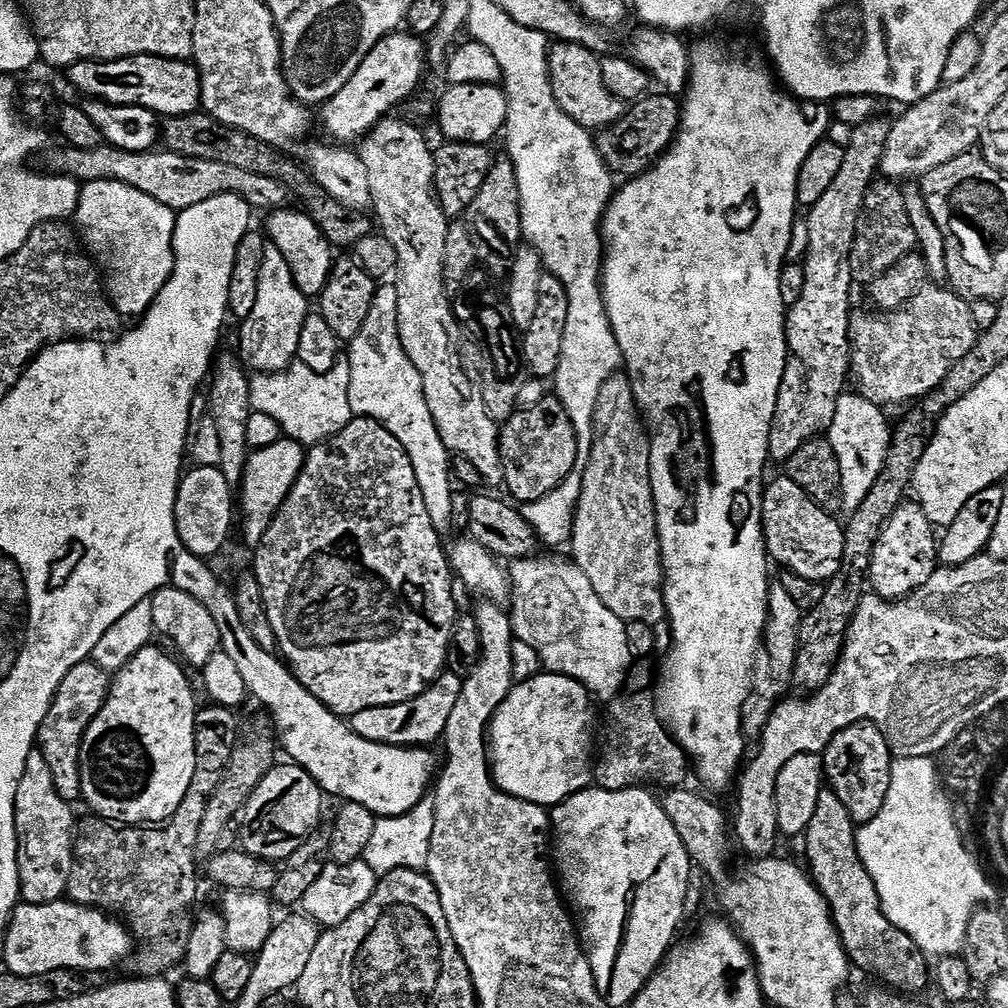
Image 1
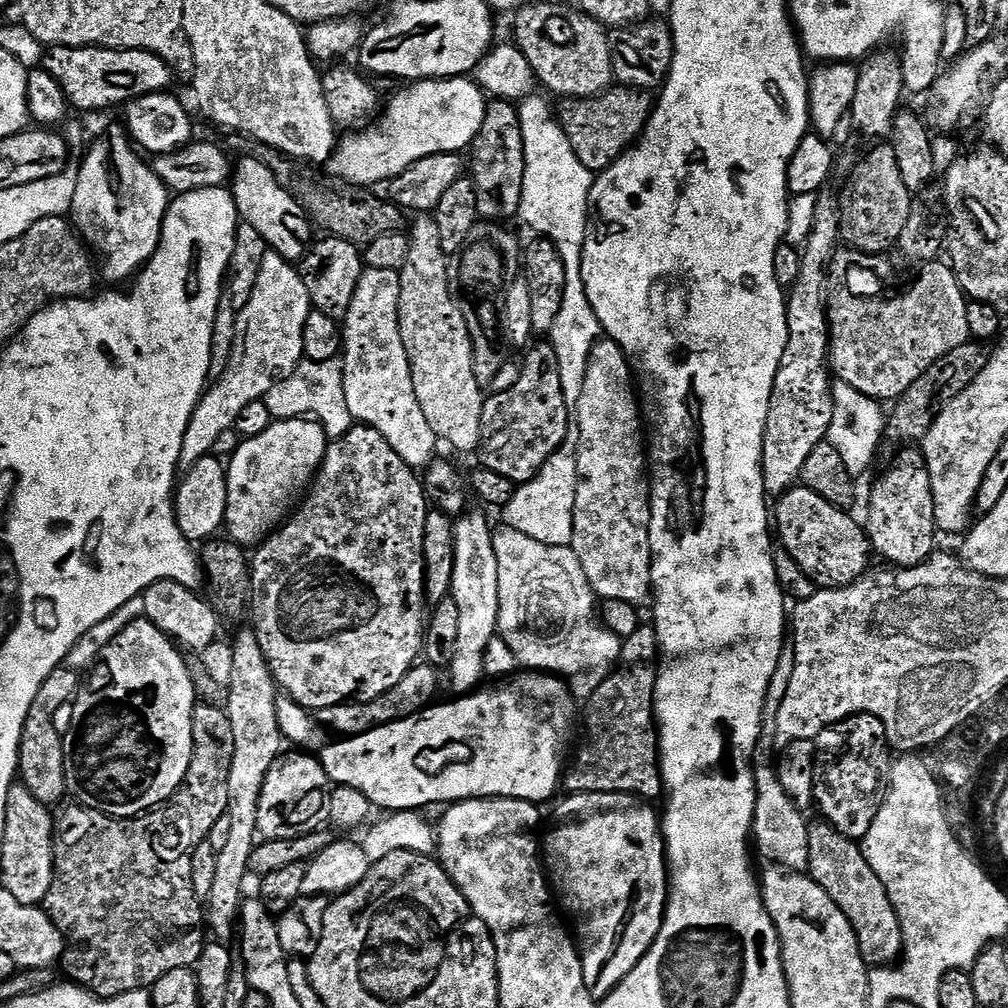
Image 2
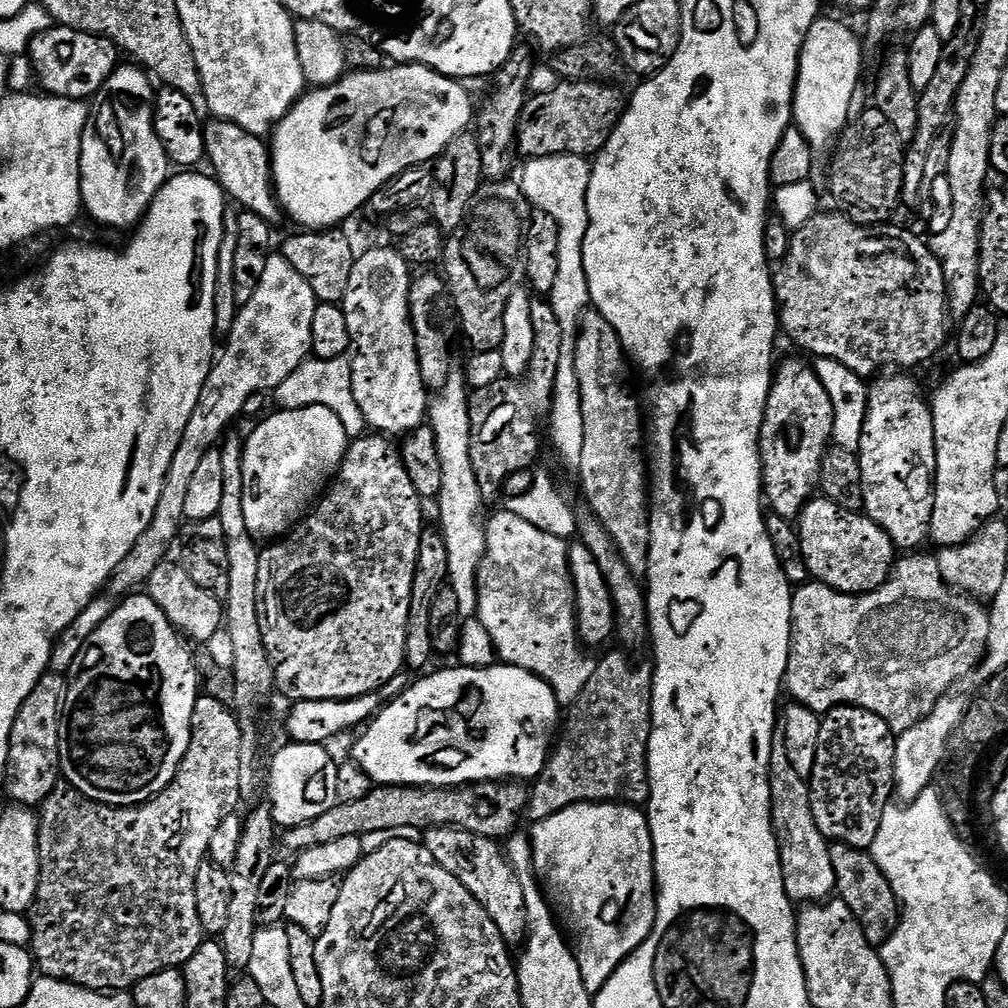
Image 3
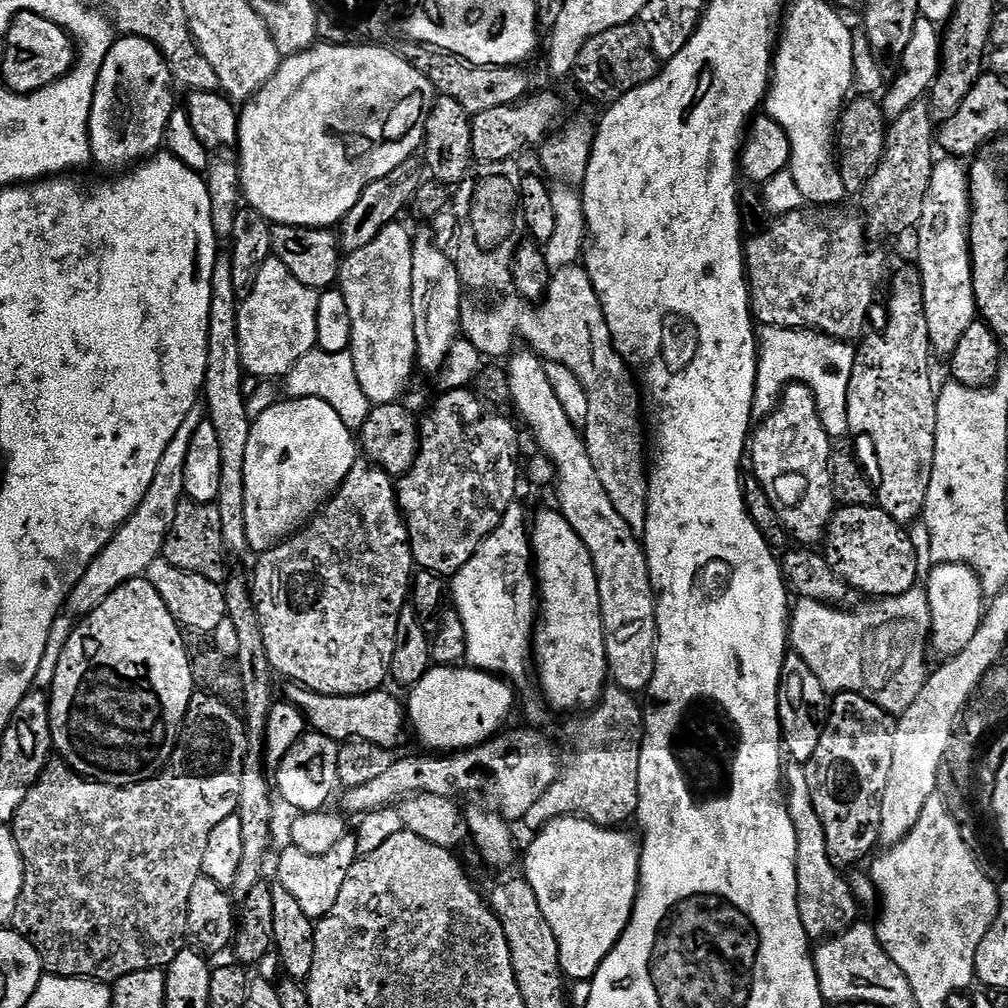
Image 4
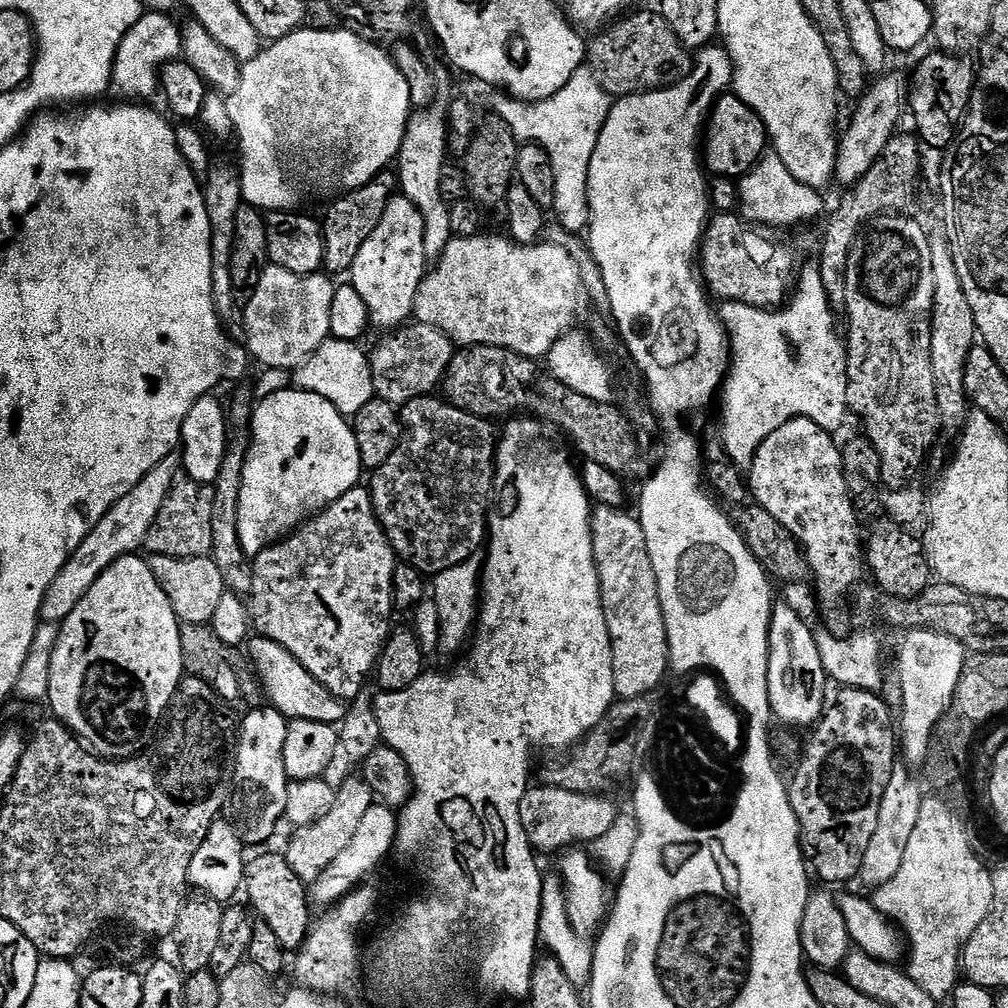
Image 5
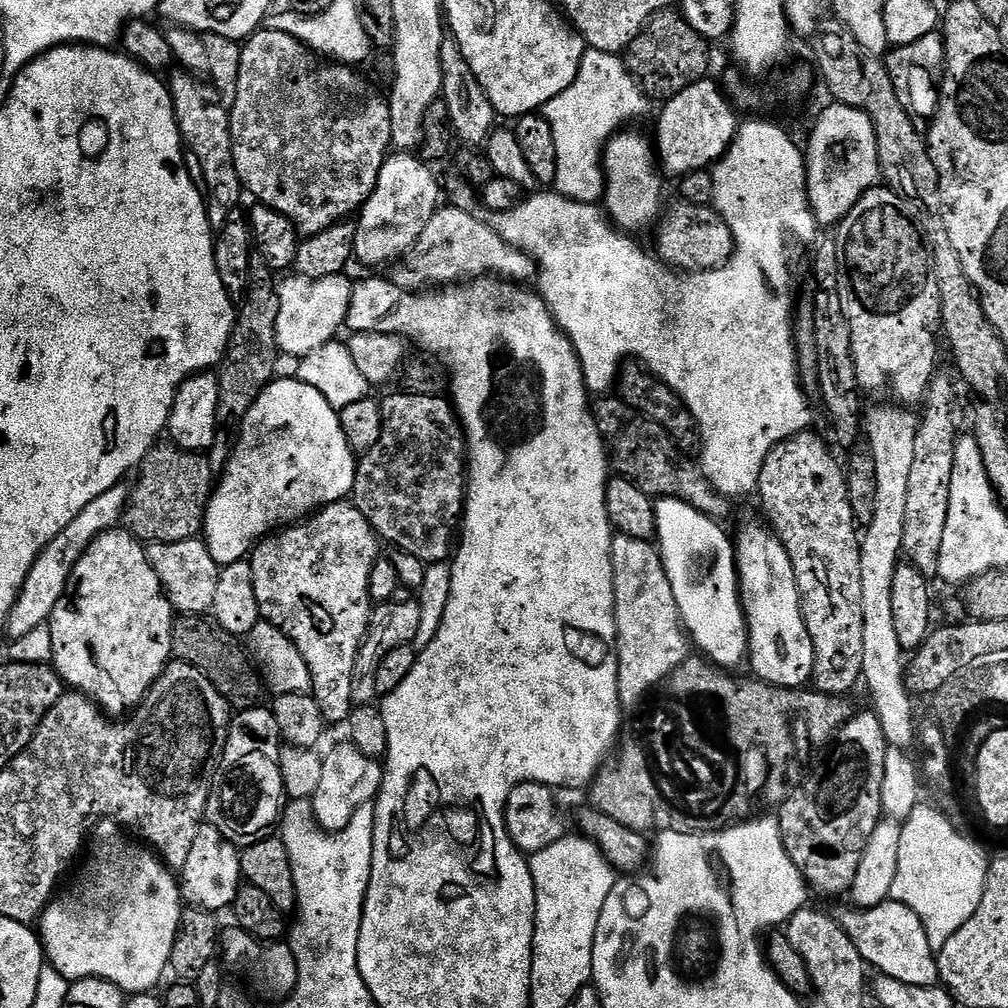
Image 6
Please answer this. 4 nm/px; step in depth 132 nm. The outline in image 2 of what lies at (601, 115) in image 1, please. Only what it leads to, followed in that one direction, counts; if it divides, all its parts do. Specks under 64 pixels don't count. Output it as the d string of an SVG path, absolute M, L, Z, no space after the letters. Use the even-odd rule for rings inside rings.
M528 2L515 13L514 17L516 17L514 44L519 55L522 60L522 55L524 55L524 60L528 63L525 65L535 74L537 81L543 87L545 84L556 95L556 98L584 100L587 96L597 96L599 92L613 87L614 77L610 62L610 42L608 41L610 32L603 24L585 13L577 12L575 7L569 7L564 2L561 4L531 4Z

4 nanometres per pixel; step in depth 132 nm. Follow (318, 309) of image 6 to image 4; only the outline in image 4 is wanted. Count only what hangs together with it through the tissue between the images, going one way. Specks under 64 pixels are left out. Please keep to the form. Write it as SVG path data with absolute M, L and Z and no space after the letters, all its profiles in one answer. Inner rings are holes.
M275 258L258 270L254 290L240 302L238 314L238 346L242 350L245 369L261 378L283 378L289 370L317 347L317 289L302 286L286 266Z

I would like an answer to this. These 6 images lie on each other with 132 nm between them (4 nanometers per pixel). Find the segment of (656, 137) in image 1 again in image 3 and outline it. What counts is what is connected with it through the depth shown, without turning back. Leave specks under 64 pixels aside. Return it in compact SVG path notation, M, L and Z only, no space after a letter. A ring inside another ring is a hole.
M569 80L550 90L550 94L528 98L518 122L517 151L528 160L561 155L587 157L599 152L626 107L626 96L611 87L611 83L598 80Z

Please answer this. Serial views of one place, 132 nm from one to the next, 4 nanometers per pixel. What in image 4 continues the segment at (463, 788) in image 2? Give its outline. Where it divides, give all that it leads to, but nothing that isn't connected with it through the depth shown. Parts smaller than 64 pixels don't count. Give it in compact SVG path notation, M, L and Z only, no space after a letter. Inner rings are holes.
M433 666L417 684L412 685L407 696L407 723L411 731L412 728L416 731L417 738L428 747L425 749L436 754L463 752L485 744L507 725L504 723L507 722L508 715L511 714L512 708L514 712L518 704L518 697L507 680L491 672L479 672L478 669L467 666Z

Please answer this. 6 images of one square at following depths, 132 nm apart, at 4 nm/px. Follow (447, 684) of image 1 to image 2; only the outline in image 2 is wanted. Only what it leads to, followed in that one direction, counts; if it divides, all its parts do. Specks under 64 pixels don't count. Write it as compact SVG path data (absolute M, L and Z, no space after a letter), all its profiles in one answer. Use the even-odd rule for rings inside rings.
M417 663L416 667L410 669L406 674L406 678L402 678L402 682L398 682L398 686L386 690L386 694L382 694L378 698L319 709L319 723L325 729L333 728L334 731L340 732L336 734L341 737L351 738L361 736L363 732L369 732L371 728L381 728L390 722L398 722L407 716L413 716L415 712L422 711L437 699L436 691L440 688L440 676L441 673L431 664Z

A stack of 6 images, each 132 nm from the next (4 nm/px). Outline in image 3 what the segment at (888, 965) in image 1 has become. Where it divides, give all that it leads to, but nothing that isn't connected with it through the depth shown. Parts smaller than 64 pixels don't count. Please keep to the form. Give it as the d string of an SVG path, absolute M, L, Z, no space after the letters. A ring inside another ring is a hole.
M833 843L830 847L830 866L834 866L836 879L835 895L846 906L850 906L853 918L862 926L862 934L873 944L884 944L892 936L896 922L900 919L900 905L896 902L896 895L882 870L876 864L871 851Z

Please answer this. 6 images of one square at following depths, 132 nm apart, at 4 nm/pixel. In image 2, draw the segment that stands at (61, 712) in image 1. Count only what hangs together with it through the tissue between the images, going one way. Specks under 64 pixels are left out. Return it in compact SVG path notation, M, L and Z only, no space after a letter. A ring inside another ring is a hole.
M67 666L56 668L50 678L42 682L42 690L38 690L38 698L34 698L34 706L30 706L30 714L22 730L19 779L34 794L34 798L38 798L38 802L49 806L59 805L59 800L68 792L66 740L65 737L64 740L60 737L60 732L56 729L56 715L75 701L81 687L82 676L77 669Z

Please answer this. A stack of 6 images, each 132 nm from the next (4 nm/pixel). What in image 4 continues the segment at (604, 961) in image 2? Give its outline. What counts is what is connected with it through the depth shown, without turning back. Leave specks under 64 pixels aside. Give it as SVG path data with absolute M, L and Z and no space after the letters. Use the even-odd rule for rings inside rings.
M579 816L558 818L547 824L545 828L540 829L531 839L532 845L529 846L528 853L524 856L522 875L527 880L530 890L534 890L534 898L538 898L538 906L542 906L542 915L546 917L546 922L550 922L550 930L554 930L554 938L558 938L558 954L564 975L569 981L591 981L592 977L596 975L598 966L602 966L602 962L608 957L610 950L614 950L614 946L622 938L632 917L632 911L636 905L636 893L640 890L640 844L637 841L632 841L619 827L604 828L600 824L595 824Z

